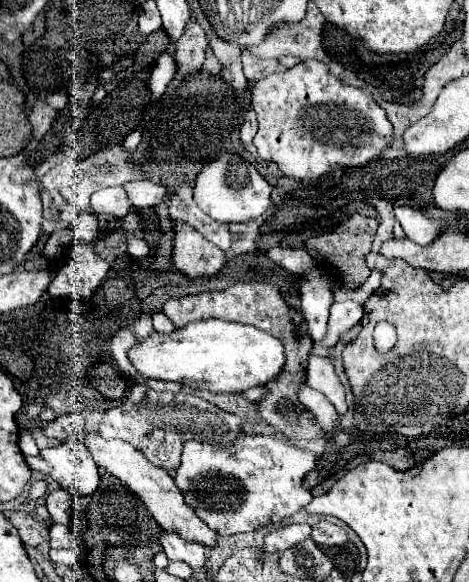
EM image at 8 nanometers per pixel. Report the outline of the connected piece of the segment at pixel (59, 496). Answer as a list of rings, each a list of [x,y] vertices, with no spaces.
[[[63,489],[50,492],[45,497],[45,506],[56,523],[68,525],[73,517],[72,496]]]

